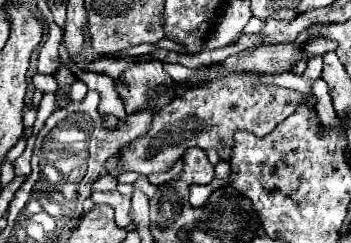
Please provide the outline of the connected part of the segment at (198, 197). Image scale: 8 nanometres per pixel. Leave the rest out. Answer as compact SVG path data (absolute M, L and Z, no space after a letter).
M225 179L225 181L211 181L209 185L191 185L189 187L189 203L193 205L193 207L201 207L201 205L205 205L207 203L207 197L209 197L209 193L213 191L213 189L217 189L217 187L225 187L225 185L229 185L231 183L231 179Z

